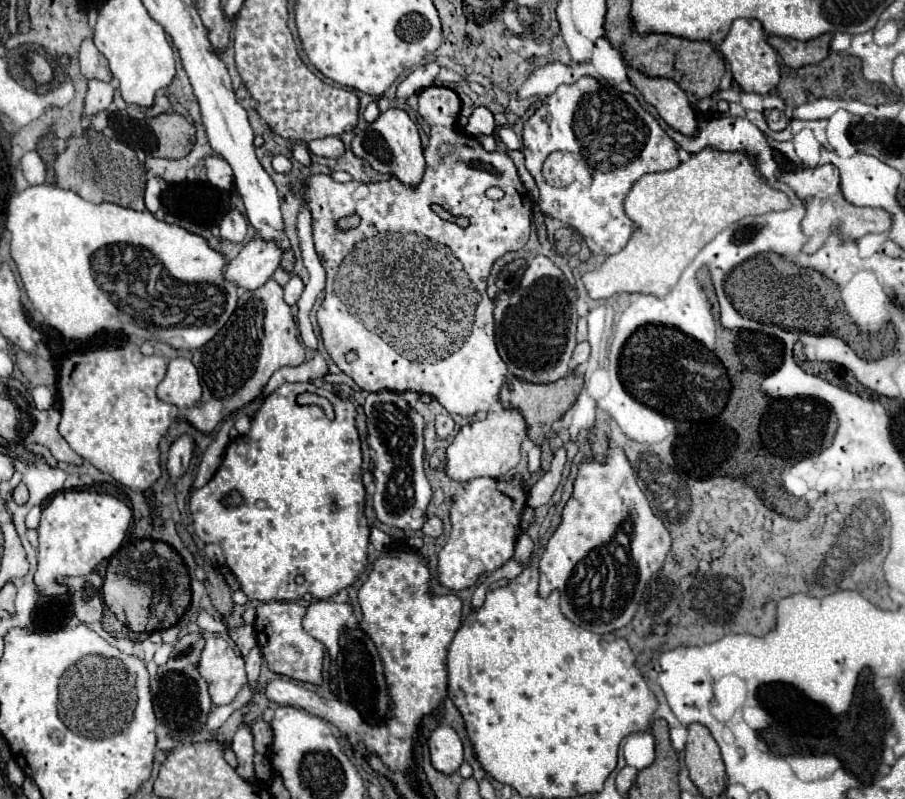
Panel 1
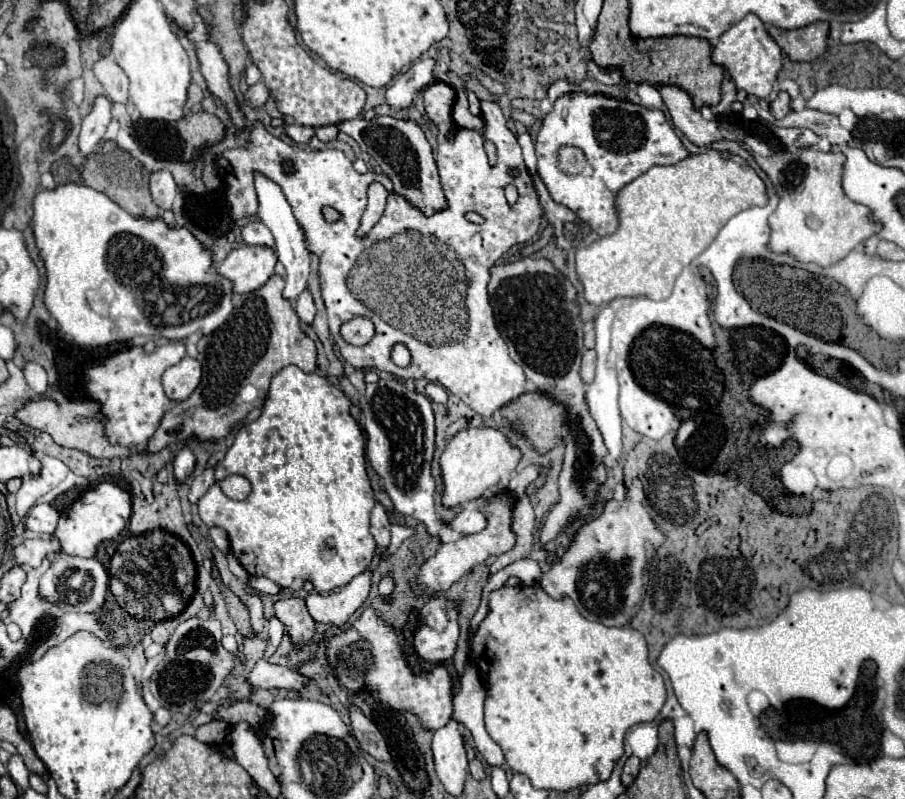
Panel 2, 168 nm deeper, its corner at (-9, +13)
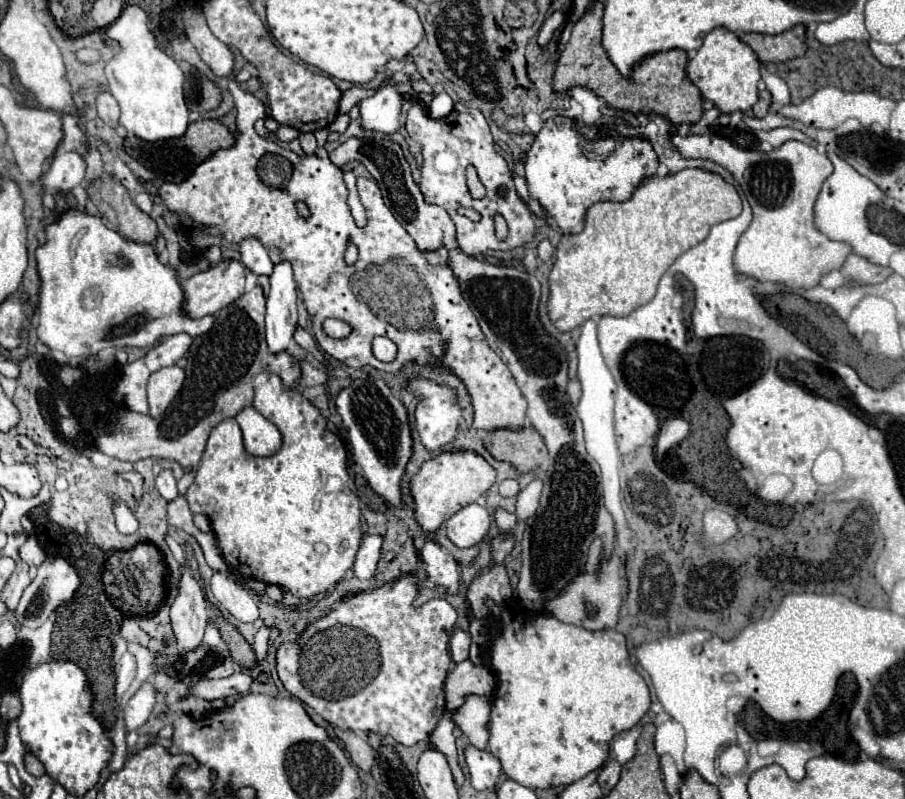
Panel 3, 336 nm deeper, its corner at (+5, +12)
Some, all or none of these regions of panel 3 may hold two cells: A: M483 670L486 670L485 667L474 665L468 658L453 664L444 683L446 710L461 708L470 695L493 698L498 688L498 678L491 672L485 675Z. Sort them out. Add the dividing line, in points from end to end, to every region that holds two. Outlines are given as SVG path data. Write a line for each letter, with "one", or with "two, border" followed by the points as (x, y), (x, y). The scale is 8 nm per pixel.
A: one

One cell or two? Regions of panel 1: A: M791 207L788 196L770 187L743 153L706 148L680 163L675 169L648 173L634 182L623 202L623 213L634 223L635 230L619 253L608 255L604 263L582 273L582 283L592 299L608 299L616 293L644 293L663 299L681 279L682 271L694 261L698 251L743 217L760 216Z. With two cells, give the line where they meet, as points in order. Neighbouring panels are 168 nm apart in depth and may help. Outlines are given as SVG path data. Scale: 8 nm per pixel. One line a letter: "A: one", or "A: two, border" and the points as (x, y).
A: one

